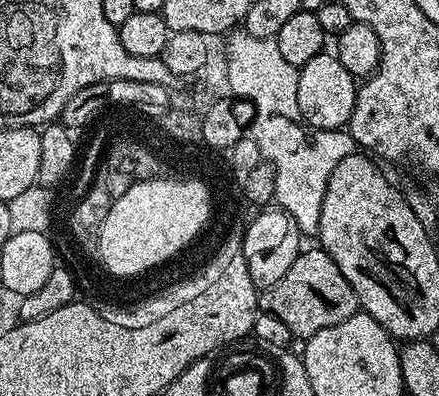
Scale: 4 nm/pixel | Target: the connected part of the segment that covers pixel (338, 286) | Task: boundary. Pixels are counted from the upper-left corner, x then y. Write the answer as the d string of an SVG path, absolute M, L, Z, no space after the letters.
M313 247L299 251L288 274L276 286L261 289L258 297L259 309L280 318L294 338L308 338L320 330L328 330L328 326L336 326L336 322L344 322L344 318L352 318L360 310L348 278L340 274L340 266L321 247Z

